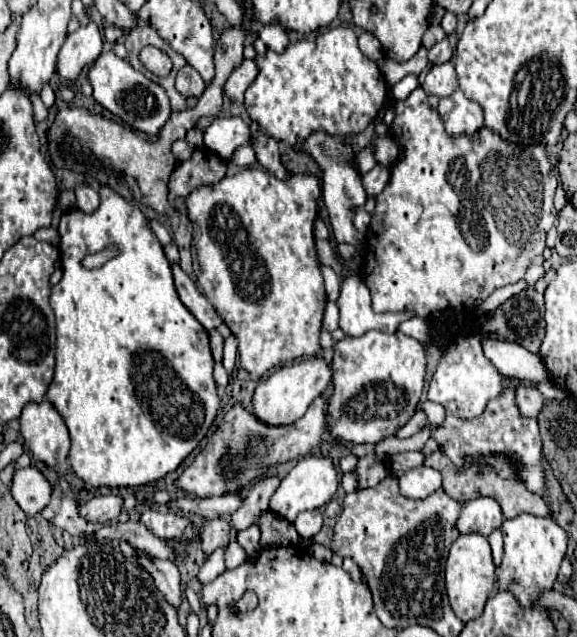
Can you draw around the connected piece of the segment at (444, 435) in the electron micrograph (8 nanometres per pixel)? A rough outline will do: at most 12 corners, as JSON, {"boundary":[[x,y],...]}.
{"boundary":[[507,390],[473,420],[447,414],[433,430],[457,466],[505,454],[531,492],[545,496],[535,418]]}

